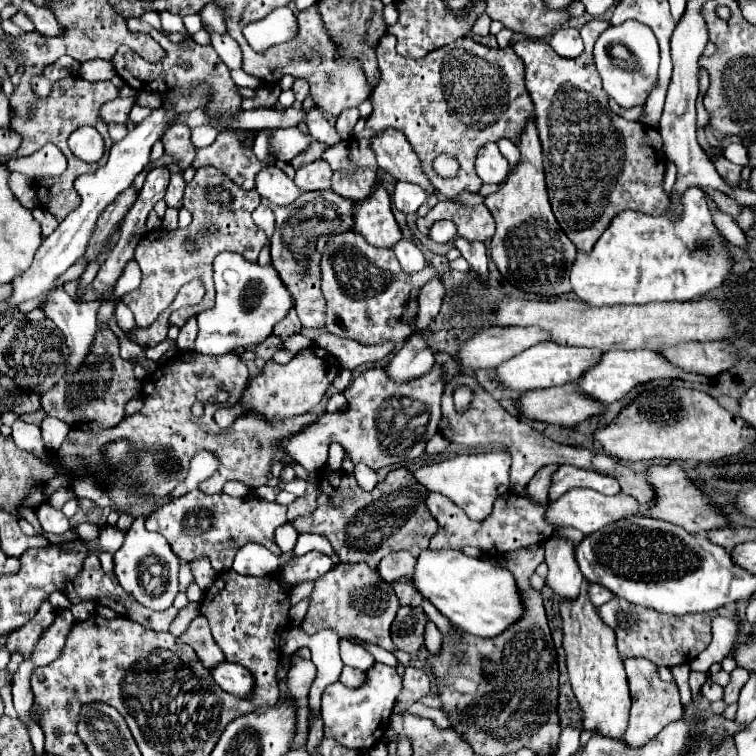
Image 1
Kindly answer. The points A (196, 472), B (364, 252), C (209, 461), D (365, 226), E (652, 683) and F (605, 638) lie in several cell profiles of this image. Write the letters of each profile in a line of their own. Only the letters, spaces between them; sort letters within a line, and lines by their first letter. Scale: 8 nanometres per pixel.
A C
B
D
E
F

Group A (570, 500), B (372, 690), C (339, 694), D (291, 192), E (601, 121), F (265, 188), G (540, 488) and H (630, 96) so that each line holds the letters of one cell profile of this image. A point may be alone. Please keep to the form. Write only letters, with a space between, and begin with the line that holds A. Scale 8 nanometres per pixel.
A
B C
D F
E
G
H

